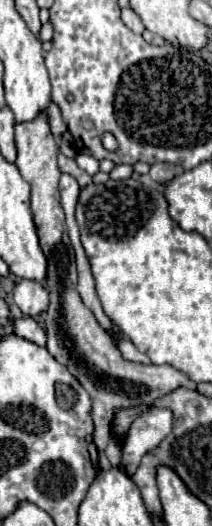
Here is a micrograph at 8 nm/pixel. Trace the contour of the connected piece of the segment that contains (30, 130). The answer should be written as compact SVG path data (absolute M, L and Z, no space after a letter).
M40 113L32 123L16 125L16 149L18 159L16 167L20 175L32 187L32 217L38 229L40 247L48 259L48 279L44 287L50 293L50 305L46 311L46 333L48 333L48 351L54 355L58 363L68 367L68 371L82 383L92 399L92 421L94 421L94 443L100 453L100 467L108 469L110 463L104 455L104 449L110 441L110 419L112 411L118 407L130 407L140 403L150 403L156 397L164 397L176 387L196 389L196 385L180 371L170 365L142 365L128 363L118 351L116 343L108 337L108 333L96 323L92 311L82 303L76 291L76 257L74 247L68 237L68 229L64 223L64 211L60 205L60 171L56 165L58 147L48 127L46 113Z

